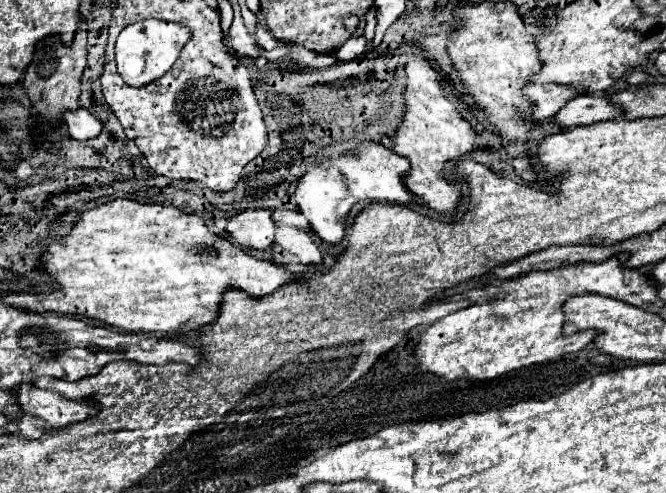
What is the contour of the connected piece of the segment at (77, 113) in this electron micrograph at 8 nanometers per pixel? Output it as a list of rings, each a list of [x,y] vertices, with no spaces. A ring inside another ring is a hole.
[[[79,107],[75,111],[65,111],[63,113],[63,123],[67,125],[67,131],[73,139],[79,141],[87,141],[99,135],[101,131],[101,123],[99,119],[95,119],[85,107]]]

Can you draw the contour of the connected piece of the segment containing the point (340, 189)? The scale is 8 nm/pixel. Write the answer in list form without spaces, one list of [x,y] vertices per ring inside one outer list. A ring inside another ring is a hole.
[[[361,141],[353,153],[333,155],[329,159],[309,165],[309,171],[297,181],[295,201],[299,211],[307,217],[315,235],[325,243],[339,243],[343,237],[343,219],[359,201],[389,201],[409,203],[411,193],[403,185],[403,173],[409,161],[389,147],[375,141]]]

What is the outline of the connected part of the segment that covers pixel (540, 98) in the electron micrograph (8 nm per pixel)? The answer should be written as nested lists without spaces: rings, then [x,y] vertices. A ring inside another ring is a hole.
[[[527,85],[523,89],[523,95],[529,97],[531,105],[533,105],[533,117],[543,123],[545,119],[553,117],[565,99],[573,99],[579,93],[571,87],[563,87],[563,85]]]

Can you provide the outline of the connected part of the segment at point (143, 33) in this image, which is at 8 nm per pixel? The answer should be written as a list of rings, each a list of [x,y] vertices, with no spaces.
[[[147,19],[137,21],[133,25],[127,25],[119,37],[117,37],[117,71],[123,77],[123,81],[129,87],[143,87],[153,81],[157,81],[161,75],[165,75],[171,65],[175,63],[179,51],[189,39],[189,31],[177,23],[159,21],[159,19]]]

